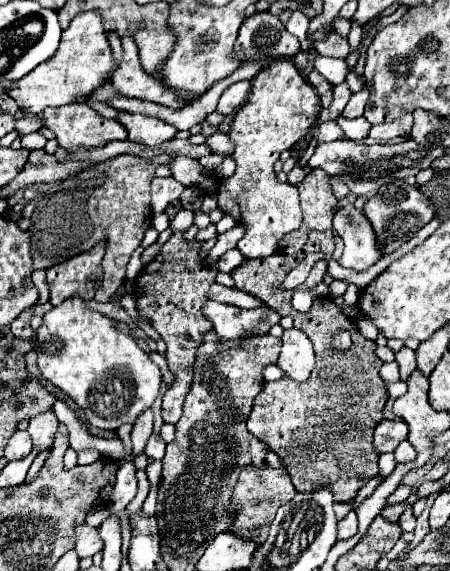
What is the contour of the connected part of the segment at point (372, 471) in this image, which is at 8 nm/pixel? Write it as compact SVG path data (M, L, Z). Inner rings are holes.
M272 254L268 258L248 260L232 272L238 290L254 294L266 306L276 308L278 314L290 316L294 328L306 332L316 352L316 368L310 380L292 382L284 376L278 382L264 384L254 400L248 430L280 456L298 492L312 492L320 490L320 486L328 486L336 502L354 502L358 490L370 478L378 476L378 454L372 444L372 434L382 420L382 410L388 400L386 382L378 376L382 364L374 352L376 344L362 334L358 334L358 344L352 344L346 352L330 344L330 336L342 328L350 330L350 322L328 296L316 298L310 312L292 308L290 292L282 292L280 278L286 278L296 262L298 258Z

